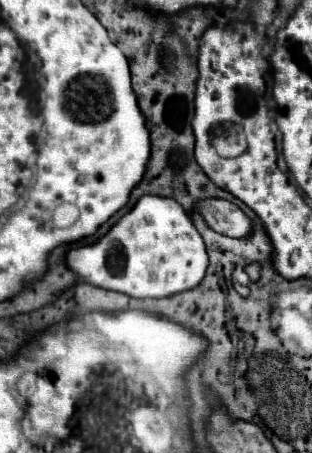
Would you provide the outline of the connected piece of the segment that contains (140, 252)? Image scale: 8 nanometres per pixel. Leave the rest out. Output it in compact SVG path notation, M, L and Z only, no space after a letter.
M144 197L98 243L72 249L68 265L82 281L136 299L162 299L198 287L208 269L204 239L188 213L172 199Z

